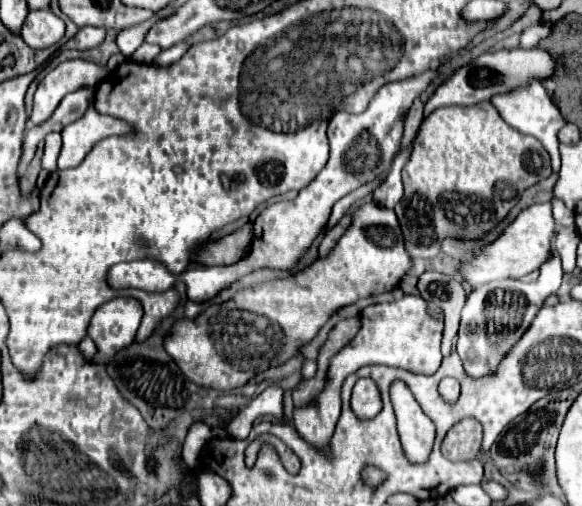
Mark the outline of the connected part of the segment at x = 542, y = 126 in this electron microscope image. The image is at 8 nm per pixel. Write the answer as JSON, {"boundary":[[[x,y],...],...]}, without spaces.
{"boundary":[[[533,84],[531,88],[527,90],[517,90],[517,92],[511,92],[511,94],[501,94],[501,96],[495,96],[493,100],[493,106],[499,110],[499,114],[503,116],[503,120],[513,126],[515,130],[523,132],[523,134],[529,134],[533,138],[537,138],[545,150],[549,152],[551,156],[551,164],[553,164],[553,172],[559,172],[559,166],[561,166],[561,158],[559,158],[559,140],[557,140],[557,134],[561,130],[561,126],[565,126],[565,118],[559,110],[559,106],[551,100],[551,96],[547,94],[547,90],[543,88],[543,84]]]}

